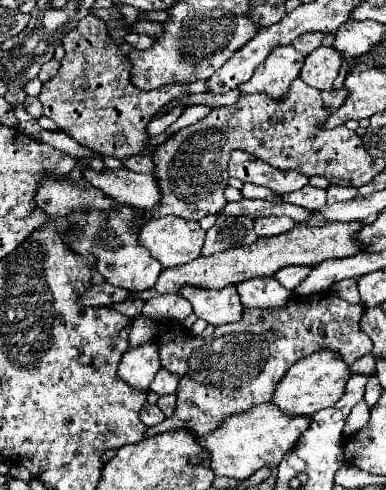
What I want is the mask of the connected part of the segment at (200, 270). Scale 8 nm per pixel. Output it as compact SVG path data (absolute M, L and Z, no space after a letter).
M359 221L333 223L333 225L325 225L325 227L317 227L317 229L305 229L303 225L295 225L295 229L291 229L289 233L281 233L281 235L275 235L275 237L259 237L259 241L255 241L253 245L225 249L225 251L209 255L209 257L199 257L199 259L191 261L189 265L163 269L155 287L139 293L137 297L147 301L155 295L177 293L183 285L201 287L201 289L223 289L227 285L237 285L241 281L253 279L253 277L271 277L275 271L279 271L287 265L309 265L309 267L313 267L313 265L317 265L325 259L349 257L349 255L355 255L355 253L361 251L361 245L355 239L357 229L361 229L361 227L363 225Z

